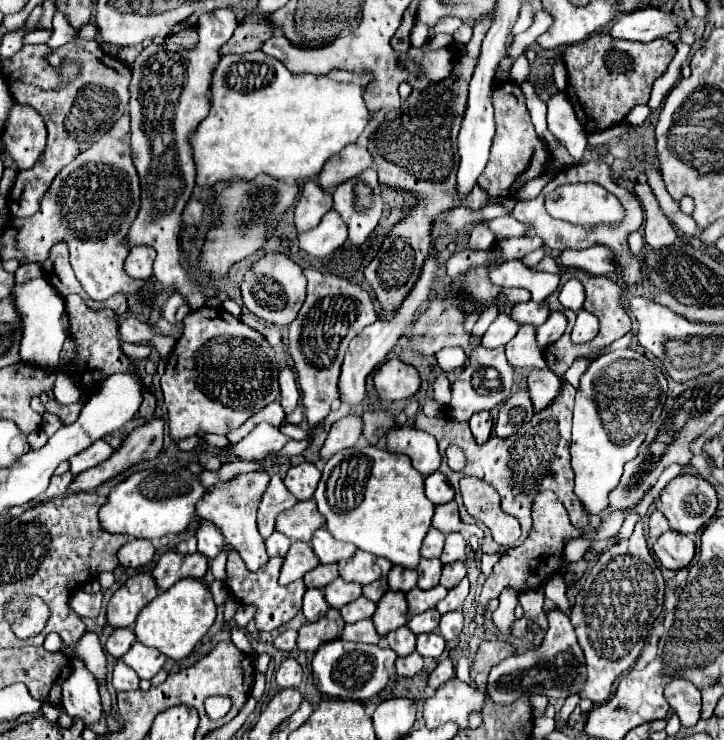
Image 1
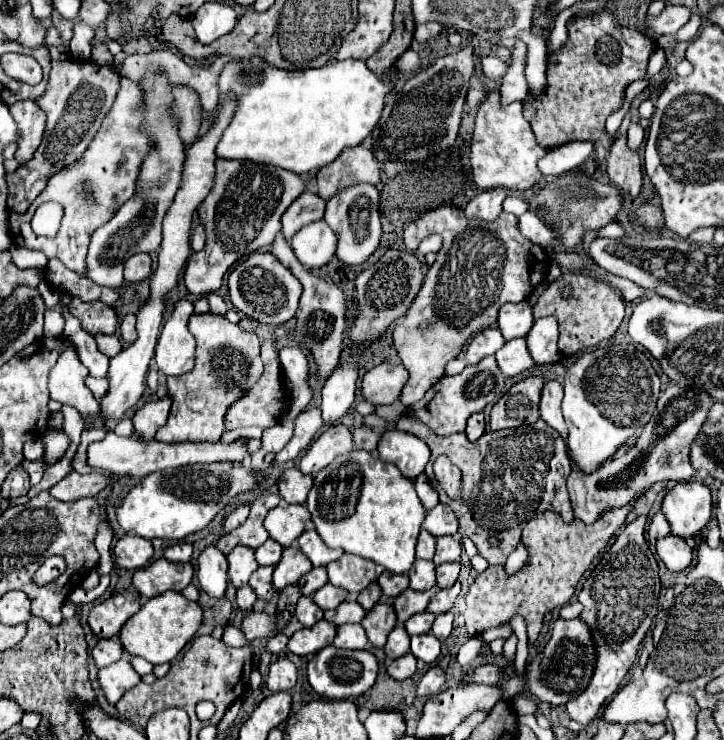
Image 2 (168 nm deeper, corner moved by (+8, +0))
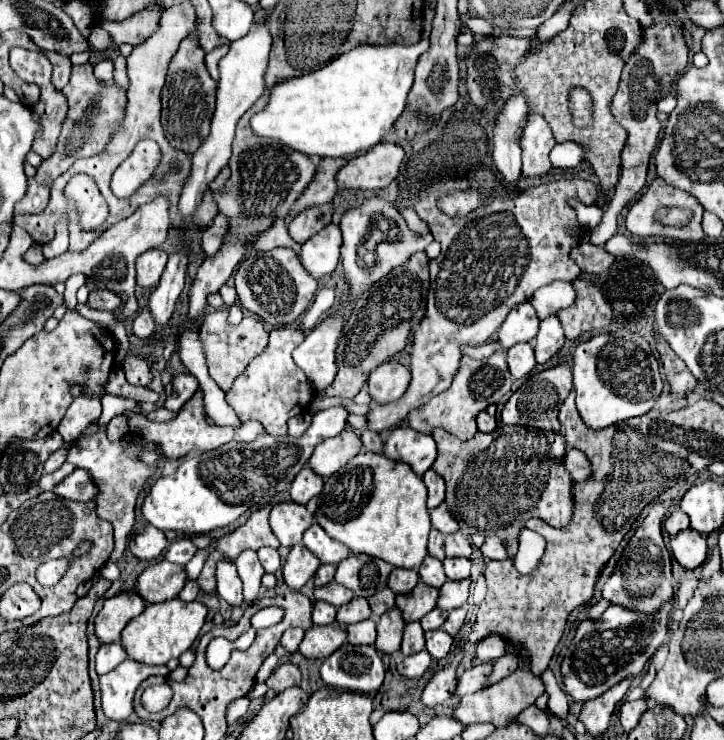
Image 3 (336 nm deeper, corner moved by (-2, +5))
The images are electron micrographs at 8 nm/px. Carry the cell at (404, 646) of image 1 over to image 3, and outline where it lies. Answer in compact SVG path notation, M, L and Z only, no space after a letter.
M410 622L404 628L404 638L402 638L402 654L410 656L416 654L424 648L424 630L420 626L420 622Z

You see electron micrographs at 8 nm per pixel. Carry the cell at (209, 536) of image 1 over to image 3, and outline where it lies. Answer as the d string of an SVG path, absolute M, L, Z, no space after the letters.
M220 558L216 562L216 594L232 606L242 604L242 580L236 572L234 562Z

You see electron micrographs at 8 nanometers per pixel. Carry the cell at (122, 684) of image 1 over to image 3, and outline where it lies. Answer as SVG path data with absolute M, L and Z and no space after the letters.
M126 658L120 666L112 672L100 676L100 690L102 690L102 708L104 714L112 720L126 720L132 712L132 698L140 682L156 674L168 674L166 666L148 666L142 662L134 662Z

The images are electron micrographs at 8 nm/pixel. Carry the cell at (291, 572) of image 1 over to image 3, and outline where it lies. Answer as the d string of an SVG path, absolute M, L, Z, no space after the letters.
M296 544L290 550L286 564L282 568L284 582L288 584L288 588L300 590L314 576L318 566L320 566L320 560L308 548L304 548L302 544Z

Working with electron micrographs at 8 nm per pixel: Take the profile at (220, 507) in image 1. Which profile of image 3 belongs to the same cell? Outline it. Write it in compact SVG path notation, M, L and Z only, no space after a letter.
M244 550L236 558L236 568L238 568L238 574L240 574L242 582L244 582L244 600L250 604L258 596L260 578L264 574L264 568L260 566L260 560L258 560L254 550Z

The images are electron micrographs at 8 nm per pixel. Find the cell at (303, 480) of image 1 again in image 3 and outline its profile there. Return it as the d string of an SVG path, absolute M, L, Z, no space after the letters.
M304 466L304 470L300 470L300 474L296 474L296 478L292 482L290 496L294 502L306 504L310 498L318 496L320 490L322 490L322 476L318 476L308 466Z

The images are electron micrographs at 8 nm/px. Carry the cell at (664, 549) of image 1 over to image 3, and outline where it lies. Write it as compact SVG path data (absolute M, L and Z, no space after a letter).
M692 528L682 530L680 534L674 534L670 540L670 548L672 548L672 554L678 560L678 564L682 568L690 568L690 570L698 568L708 556L706 538L700 536Z

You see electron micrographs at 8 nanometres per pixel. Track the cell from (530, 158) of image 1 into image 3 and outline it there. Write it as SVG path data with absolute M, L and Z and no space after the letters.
M530 112L526 116L520 146L522 146L522 174L524 176L546 176L552 170L548 154L554 146L554 138L548 122L542 114Z

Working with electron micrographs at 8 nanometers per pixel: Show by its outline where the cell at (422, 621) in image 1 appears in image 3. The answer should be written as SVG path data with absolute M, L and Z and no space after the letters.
M434 608L430 614L426 614L422 620L420 620L420 624L422 624L422 628L428 632L428 630L438 630L438 628L442 628L442 624L444 624L444 620L448 618L448 612L446 610L440 610L440 608Z

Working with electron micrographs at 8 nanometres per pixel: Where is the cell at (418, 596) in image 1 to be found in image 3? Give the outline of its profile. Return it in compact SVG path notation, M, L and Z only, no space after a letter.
M418 582L412 592L396 596L396 608L402 612L406 624L426 616L430 610L436 608L436 602L438 602L438 590L426 586L424 582Z

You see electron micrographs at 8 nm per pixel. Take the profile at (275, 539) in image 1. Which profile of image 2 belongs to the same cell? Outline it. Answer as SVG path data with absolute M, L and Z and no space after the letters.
M268 539L262 547L258 547L254 551L254 557L262 567L276 565L280 561L280 555L282 555L282 547L278 543L274 543L274 539Z

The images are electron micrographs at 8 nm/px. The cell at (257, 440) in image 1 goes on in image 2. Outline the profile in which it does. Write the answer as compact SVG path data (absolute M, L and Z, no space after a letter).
M106 433L106 439L100 443L92 443L88 447L88 465L106 469L116 475L128 475L128 477L146 477L154 471L162 469L174 469L182 465L194 465L194 463L214 463L214 461L242 461L248 455L244 443L160 443L150 441L144 443L136 437L118 437L116 433Z

